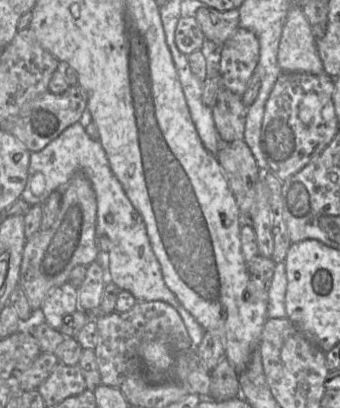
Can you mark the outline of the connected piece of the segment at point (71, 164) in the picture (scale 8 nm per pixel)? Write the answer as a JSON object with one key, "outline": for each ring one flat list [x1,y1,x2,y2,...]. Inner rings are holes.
{"outline":[[80,122,67,127,42,150,30,153,27,183,20,198,31,206,43,204,56,190,62,195,66,184,77,171,86,175,96,195,96,246,99,250,98,254,100,254,100,250,108,253,111,280,121,290,130,292,137,302,163,301,171,305,180,315,191,339,192,347,197,348,203,339,205,330,166,286,160,264,150,245,142,216,133,207,122,185,111,170,101,142,91,139],[109,214,113,216,112,223,106,220,106,216]]}

